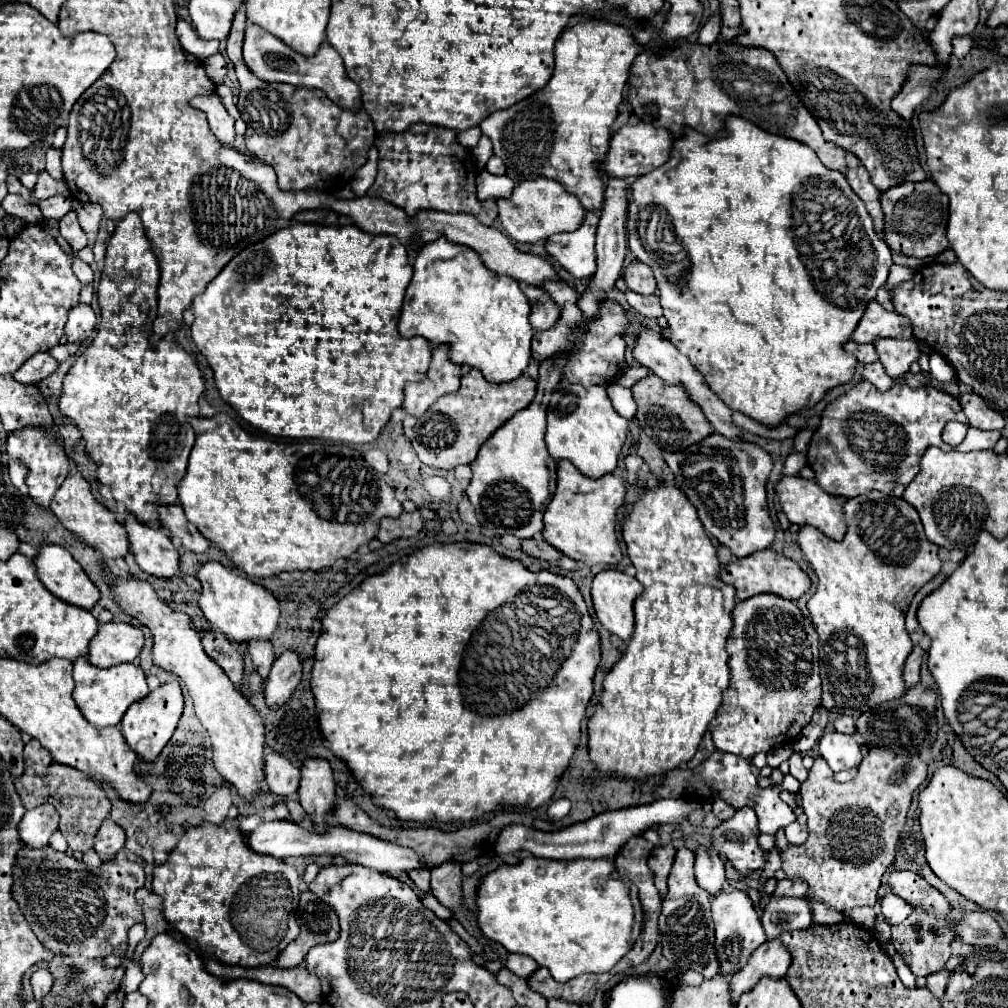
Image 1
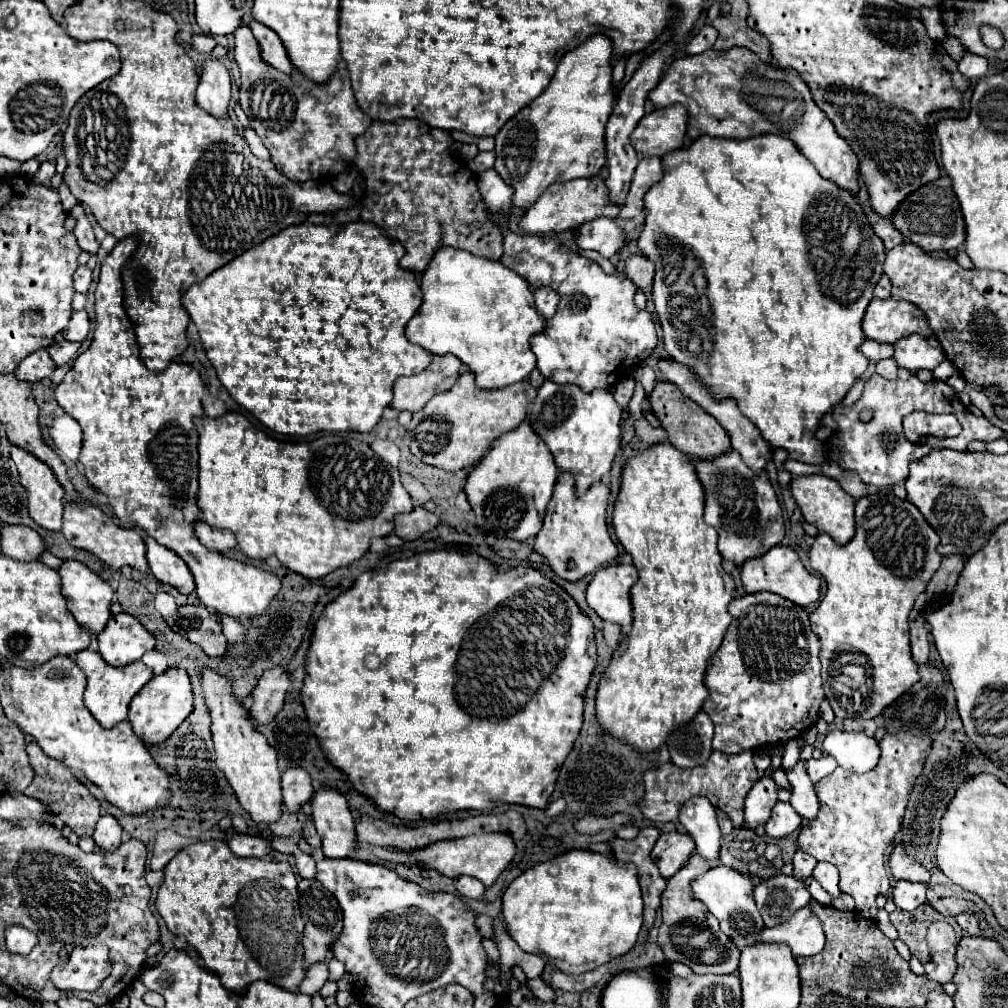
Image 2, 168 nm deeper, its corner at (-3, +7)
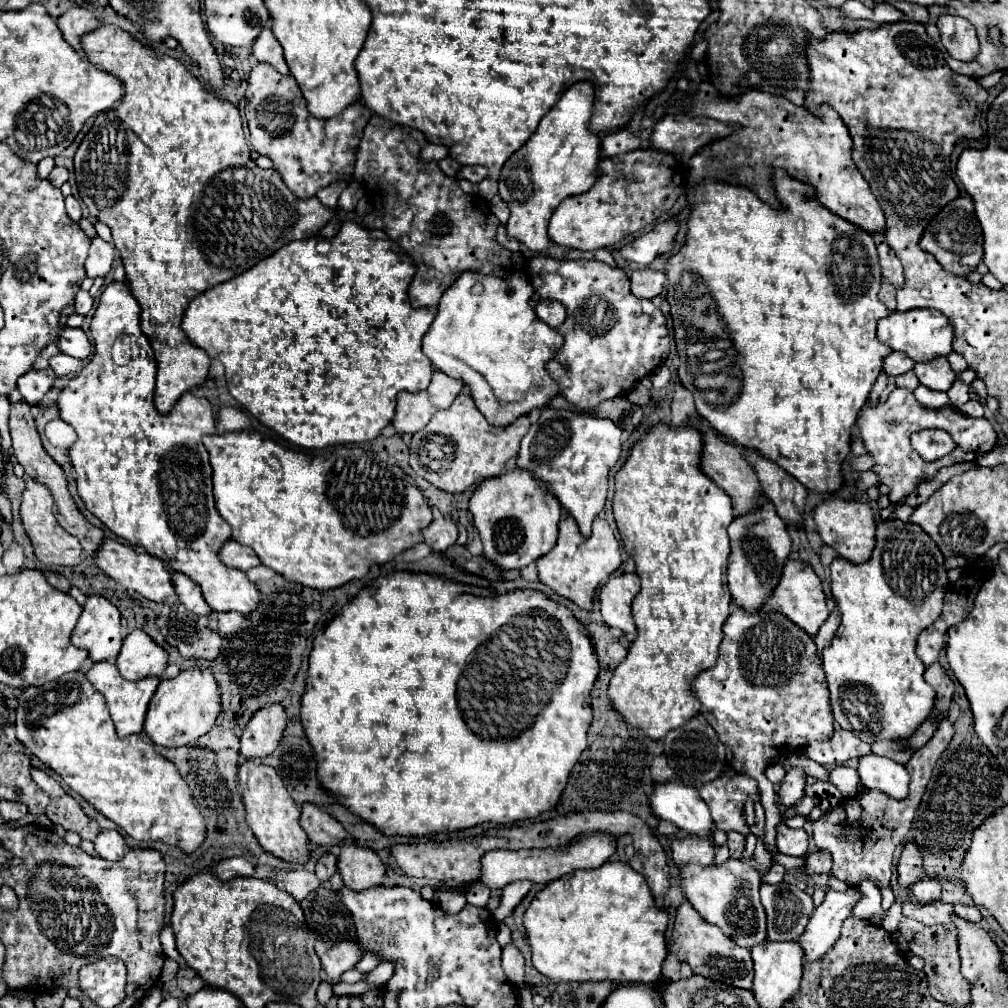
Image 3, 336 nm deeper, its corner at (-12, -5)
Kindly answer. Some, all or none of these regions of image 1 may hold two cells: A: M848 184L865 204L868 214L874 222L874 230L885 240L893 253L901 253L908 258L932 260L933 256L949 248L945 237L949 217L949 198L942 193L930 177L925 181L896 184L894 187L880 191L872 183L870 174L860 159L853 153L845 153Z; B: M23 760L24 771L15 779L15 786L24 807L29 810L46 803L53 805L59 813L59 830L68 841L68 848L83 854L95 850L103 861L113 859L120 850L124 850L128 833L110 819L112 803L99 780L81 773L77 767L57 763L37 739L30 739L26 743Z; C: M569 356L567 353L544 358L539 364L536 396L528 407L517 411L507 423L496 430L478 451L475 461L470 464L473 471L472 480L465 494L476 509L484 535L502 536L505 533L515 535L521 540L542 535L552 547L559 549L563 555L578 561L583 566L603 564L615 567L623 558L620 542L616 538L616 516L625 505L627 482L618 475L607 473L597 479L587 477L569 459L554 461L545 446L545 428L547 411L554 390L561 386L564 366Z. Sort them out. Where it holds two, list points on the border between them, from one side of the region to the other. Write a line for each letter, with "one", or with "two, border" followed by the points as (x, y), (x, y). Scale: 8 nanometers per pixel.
A: two, border (881, 192), (879, 203), (882, 211), (882, 233), (885, 239)
B: two, border (108, 815), (101, 822), (93, 837), (94, 849)
C: two, border (557, 462), (556, 485), (543, 511), (542, 534)

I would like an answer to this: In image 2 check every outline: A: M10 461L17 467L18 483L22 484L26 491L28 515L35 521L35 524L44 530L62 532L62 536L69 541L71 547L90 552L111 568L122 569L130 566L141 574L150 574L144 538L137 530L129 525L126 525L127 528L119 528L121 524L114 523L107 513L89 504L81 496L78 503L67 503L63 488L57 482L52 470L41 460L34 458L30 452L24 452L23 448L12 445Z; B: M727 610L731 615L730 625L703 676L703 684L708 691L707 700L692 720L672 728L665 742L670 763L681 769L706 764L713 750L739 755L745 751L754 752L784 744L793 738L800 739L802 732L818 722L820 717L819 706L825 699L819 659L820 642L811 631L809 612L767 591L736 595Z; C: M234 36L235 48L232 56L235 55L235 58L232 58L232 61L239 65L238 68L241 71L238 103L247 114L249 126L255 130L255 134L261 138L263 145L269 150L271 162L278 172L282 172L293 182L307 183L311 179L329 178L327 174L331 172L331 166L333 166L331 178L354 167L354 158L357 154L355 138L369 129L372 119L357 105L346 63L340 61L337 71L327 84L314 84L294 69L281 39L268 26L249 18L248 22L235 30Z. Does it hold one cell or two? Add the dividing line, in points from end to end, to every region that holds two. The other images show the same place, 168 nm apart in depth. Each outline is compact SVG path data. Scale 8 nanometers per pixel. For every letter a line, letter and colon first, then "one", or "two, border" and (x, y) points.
A: two, border (64, 500), (62, 516), (61, 531)
B: two, border (702, 708), (713, 724), (713, 735), (711, 738), (711, 747), (713, 749)
C: two, border (247, 22), (260, 47), (260, 55), (271, 66), (285, 73), (295, 70)

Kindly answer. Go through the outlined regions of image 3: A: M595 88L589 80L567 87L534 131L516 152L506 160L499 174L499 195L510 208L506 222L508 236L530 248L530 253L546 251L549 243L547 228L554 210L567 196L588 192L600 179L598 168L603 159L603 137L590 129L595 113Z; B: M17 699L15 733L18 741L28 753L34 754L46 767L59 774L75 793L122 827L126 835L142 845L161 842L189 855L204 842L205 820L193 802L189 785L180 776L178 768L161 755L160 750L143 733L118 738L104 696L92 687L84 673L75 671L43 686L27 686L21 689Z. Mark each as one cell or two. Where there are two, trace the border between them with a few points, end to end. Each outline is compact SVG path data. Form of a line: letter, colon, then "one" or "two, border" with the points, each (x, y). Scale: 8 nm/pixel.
A: one
B: one

